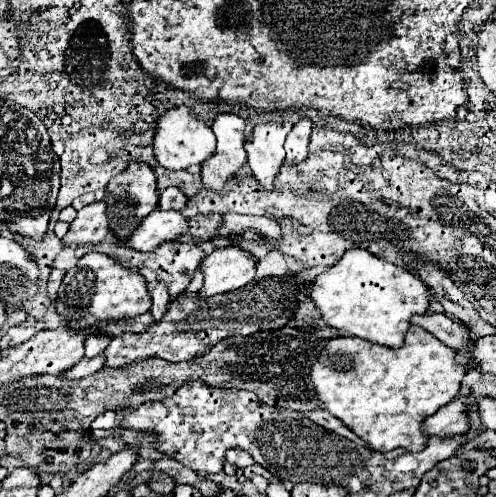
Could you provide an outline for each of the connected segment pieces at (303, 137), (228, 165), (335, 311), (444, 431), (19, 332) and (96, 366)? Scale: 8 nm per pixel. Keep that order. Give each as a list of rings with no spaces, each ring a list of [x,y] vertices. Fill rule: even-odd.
[[[303,117],[293,125],[291,133],[285,139],[285,149],[287,149],[285,163],[287,165],[295,165],[295,163],[301,163],[303,159],[307,159],[309,135],[311,135],[311,119]]]
[[[221,113],[211,125],[217,137],[217,151],[201,167],[201,179],[207,189],[221,189],[245,165],[245,121],[233,113]]]
[[[363,249],[349,251],[337,265],[319,275],[309,287],[309,297],[331,327],[393,349],[403,345],[411,317],[425,315],[431,303],[429,287],[413,271],[387,263]]]
[[[457,397],[451,405],[441,407],[437,413],[425,419],[423,429],[429,431],[429,435],[455,435],[455,433],[467,433],[469,431],[469,403],[461,397]]]
[[[15,326],[13,328],[10,328],[8,331],[8,335],[10,336],[9,346],[16,346],[19,343],[29,340],[30,337],[29,338],[27,337],[27,332],[28,332],[27,329],[25,329],[25,327],[23,326]],[[14,333],[15,333],[15,336],[14,336]],[[11,339],[13,339],[13,341]]]
[[[99,353],[99,355],[91,357],[91,359],[83,357],[75,367],[71,367],[71,369],[69,369],[67,373],[63,373],[63,375],[67,375],[67,379],[79,381],[79,379],[83,379],[85,375],[91,375],[91,373],[103,369],[103,365],[105,365],[105,353]]]

